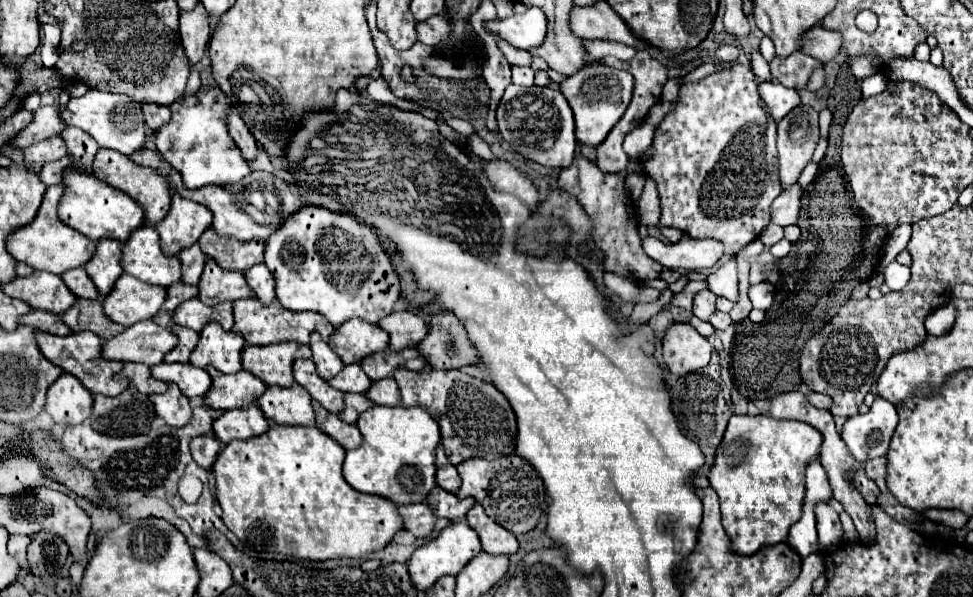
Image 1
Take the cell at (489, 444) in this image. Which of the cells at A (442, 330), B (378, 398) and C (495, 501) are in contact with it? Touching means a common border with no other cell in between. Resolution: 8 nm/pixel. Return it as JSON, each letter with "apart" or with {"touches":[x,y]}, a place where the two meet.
{"A":{"touches":[443,368]},"B":{"touches":[398,388]},"C":{"touches":[485,458]}}

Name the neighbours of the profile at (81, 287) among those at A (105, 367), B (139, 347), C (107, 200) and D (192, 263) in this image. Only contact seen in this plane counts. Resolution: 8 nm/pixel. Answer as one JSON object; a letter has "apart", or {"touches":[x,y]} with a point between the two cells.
{"A":"apart","B":"apart","C":"apart","D":"apart"}

